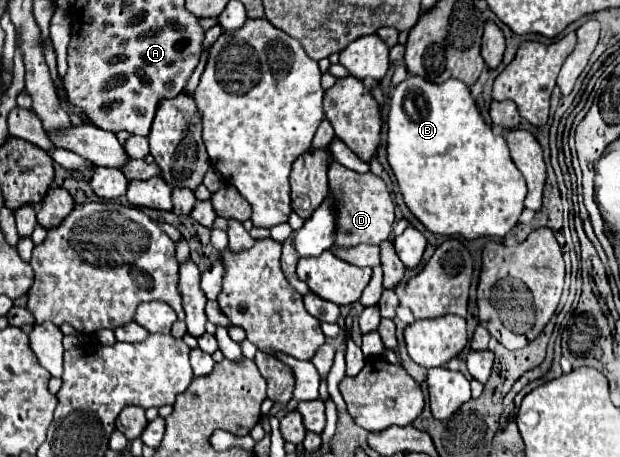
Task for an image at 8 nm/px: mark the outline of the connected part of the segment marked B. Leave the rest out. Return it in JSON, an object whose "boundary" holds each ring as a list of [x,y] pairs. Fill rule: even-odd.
{"boundary":[[[408,76],[392,90],[388,114],[388,162],[398,180],[400,194],[410,212],[434,234],[474,240],[482,236],[504,238],[524,210],[526,182],[510,158],[504,136],[496,136],[480,116],[468,86],[460,80],[432,84]]]}

